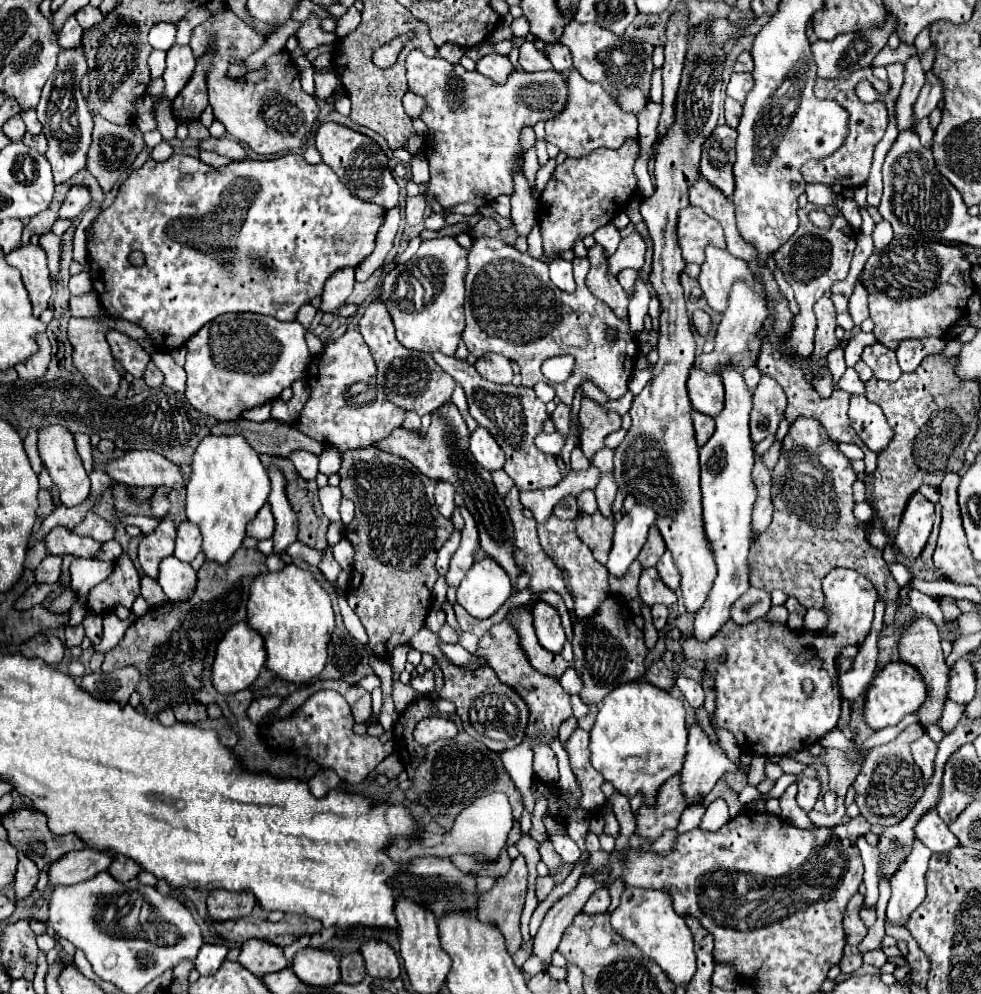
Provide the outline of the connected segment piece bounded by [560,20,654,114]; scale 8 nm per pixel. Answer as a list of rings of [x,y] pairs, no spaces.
[[[572,20],[560,42],[570,48],[574,68],[588,80],[598,82],[608,94],[616,98],[616,102],[626,110],[638,114],[646,104],[646,94],[650,90],[650,76],[652,76],[652,46],[650,44],[636,44],[630,38],[616,36],[610,30],[604,30],[596,24],[580,24]]]

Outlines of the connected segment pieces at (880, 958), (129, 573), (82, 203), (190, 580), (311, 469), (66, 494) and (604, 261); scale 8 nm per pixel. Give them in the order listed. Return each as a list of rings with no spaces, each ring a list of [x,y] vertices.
[[[868,950],[866,954],[863,954],[863,962],[872,964],[876,968],[882,968],[884,962],[886,962],[886,954],[882,950]]]
[[[122,552],[114,562],[110,576],[88,592],[86,608],[94,614],[108,614],[108,610],[118,604],[132,608],[136,596],[140,596],[140,574],[128,554]]]
[[[72,186],[66,202],[60,208],[60,218],[70,218],[70,220],[78,218],[84,212],[84,208],[90,204],[90,200],[92,198],[88,186]]]
[[[168,556],[160,562],[158,584],[170,602],[184,602],[194,594],[196,588],[196,572],[190,564]]]
[[[296,450],[290,454],[290,460],[298,472],[300,478],[304,480],[314,480],[318,474],[318,456],[312,452],[304,452],[304,450]]]
[[[50,426],[50,428],[44,428],[40,430],[40,436],[38,436],[38,454],[42,458],[42,464],[44,468],[48,470],[52,482],[58,486],[58,492],[60,492],[60,502],[64,506],[76,506],[80,502],[84,502],[88,498],[88,492],[90,492],[90,480],[88,480],[88,474],[82,466],[82,460],[76,452],[76,444],[74,444],[74,436],[64,430],[62,426]]]
[[[594,244],[588,250],[588,260],[590,260],[590,272],[586,276],[588,290],[596,298],[606,302],[618,318],[628,318],[628,296],[620,286],[620,282],[608,274],[608,258],[604,256],[604,248]]]

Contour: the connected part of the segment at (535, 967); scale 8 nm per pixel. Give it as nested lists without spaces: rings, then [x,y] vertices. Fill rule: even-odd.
[[[530,956],[526,962],[524,962],[524,974],[528,974],[528,976],[534,976],[536,972],[544,972],[544,970],[548,970],[548,964],[542,964],[536,956]]]

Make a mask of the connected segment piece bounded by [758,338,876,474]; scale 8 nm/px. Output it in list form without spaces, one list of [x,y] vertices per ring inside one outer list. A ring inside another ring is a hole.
[[[768,338],[762,342],[758,368],[760,368],[764,374],[772,376],[772,378],[784,388],[784,392],[786,392],[786,396],[788,396],[786,420],[788,420],[790,424],[794,422],[794,418],[800,418],[800,416],[818,420],[818,422],[824,426],[826,434],[832,438],[832,442],[836,442],[836,444],[840,444],[840,442],[852,442],[852,444],[857,444],[864,450],[866,457],[864,458],[864,462],[866,462],[866,474],[872,474],[872,472],[876,470],[876,454],[867,446],[864,446],[864,442],[858,438],[858,434],[856,434],[854,428],[850,426],[850,420],[848,420],[848,414],[846,414],[846,412],[848,412],[848,402],[850,402],[850,396],[852,396],[852,394],[848,394],[848,392],[844,392],[844,390],[838,388],[838,390],[832,392],[830,398],[820,398],[820,394],[812,388],[812,384],[804,378],[804,374],[800,374],[800,370],[796,370],[796,366],[792,366],[790,362],[776,362],[776,360],[772,358],[772,344],[770,344]]]

